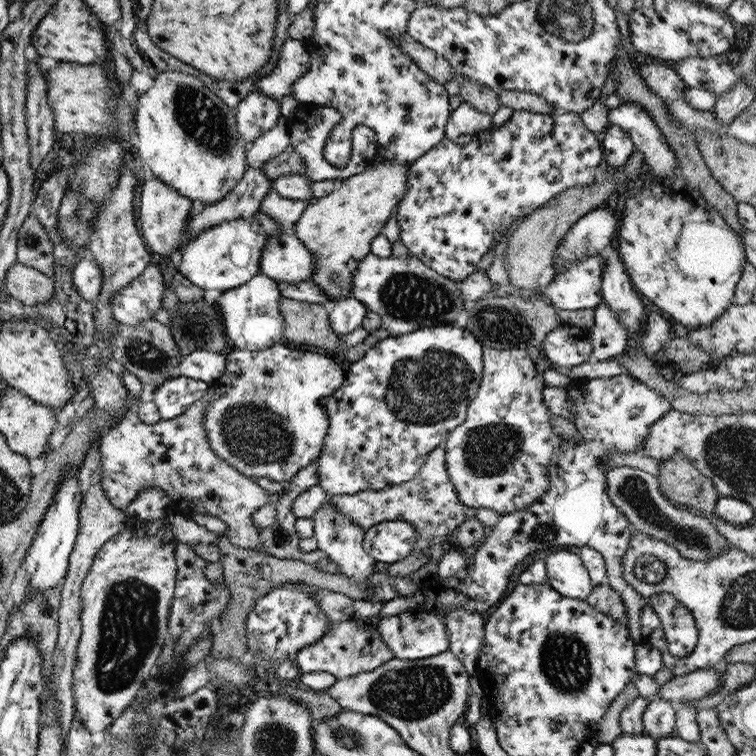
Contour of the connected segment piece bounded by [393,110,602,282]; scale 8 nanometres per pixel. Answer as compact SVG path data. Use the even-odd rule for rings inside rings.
M512 110L511 116L501 127L489 127L477 132L473 139L465 145L455 144L443 137L431 150L427 150L423 156L420 156L415 162L411 162L406 166L407 192L403 194L403 198L399 200L399 204L393 210L393 215L399 228L399 240L407 247L409 254L417 257L417 260L421 260L425 266L428 266L431 270L435 270L437 274L441 274L441 276L445 276L449 280L455 280L455 282L463 280L476 270L475 264L481 260L481 256L489 250L489 246L493 242L498 242L498 240L501 240L501 236L505 236L505 232L509 230L509 226L515 220L519 220L519 218L523 219L528 214L531 214L535 208L551 202L565 188L571 188L571 186L589 186L594 180L595 168L601 162L602 152L600 149L600 135L589 132L581 123L579 115L572 113L562 114L561 112L537 114L536 112L527 110Z

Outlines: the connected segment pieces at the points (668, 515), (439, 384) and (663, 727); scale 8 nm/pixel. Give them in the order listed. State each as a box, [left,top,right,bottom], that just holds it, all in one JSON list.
[[605,466,730,560],[316,324,483,497],[642,698,675,739]]

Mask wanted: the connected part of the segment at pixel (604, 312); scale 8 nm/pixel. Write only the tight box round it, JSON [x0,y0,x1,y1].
[589,300,627,361]

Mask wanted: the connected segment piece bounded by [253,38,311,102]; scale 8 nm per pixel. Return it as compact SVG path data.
M287 39L277 54L277 66L253 84L253 90L261 91L279 100L291 95L291 85L308 67L311 55L305 41Z

